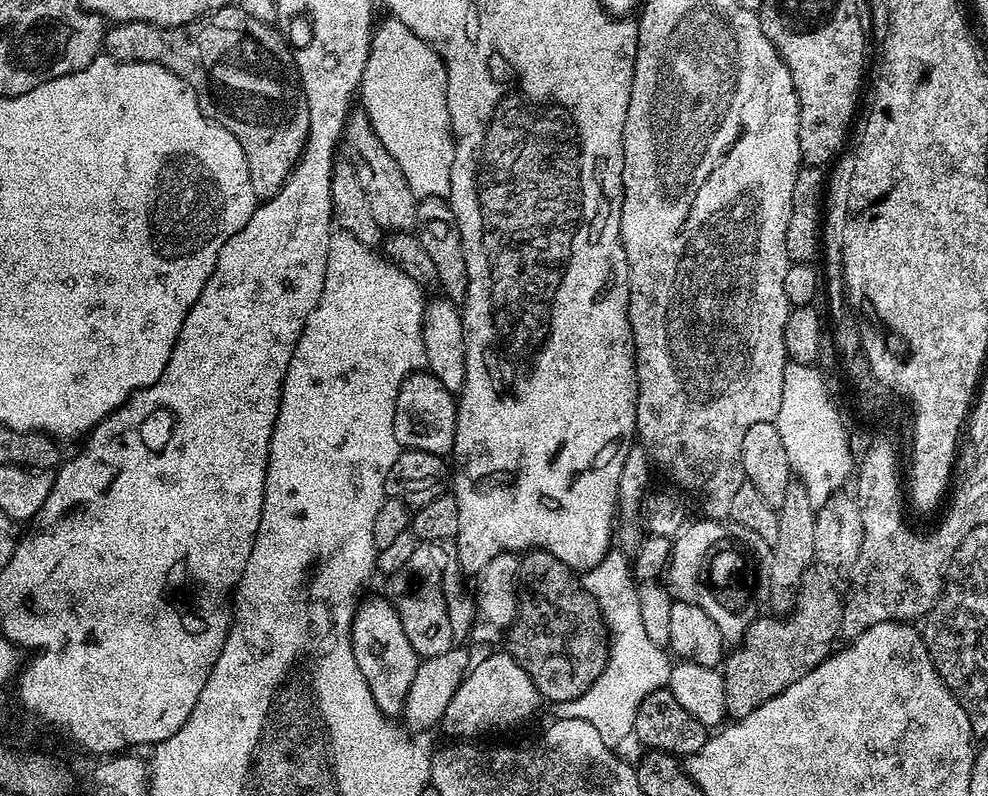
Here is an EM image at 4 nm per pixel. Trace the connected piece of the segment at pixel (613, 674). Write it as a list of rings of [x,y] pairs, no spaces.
[[[613,546],[609,548],[607,560],[604,560],[603,567],[596,573],[587,573],[583,577],[583,591],[587,595],[596,592],[596,596],[600,597],[603,604],[604,615],[608,616],[609,630],[615,635],[615,651],[612,652],[611,668],[604,673],[604,678],[597,684],[596,689],[591,689],[584,696],[580,696],[571,707],[571,715],[576,716],[580,720],[589,720],[598,730],[598,734],[602,738],[602,742],[609,746],[620,744],[635,729],[638,724],[640,709],[644,707],[644,700],[651,692],[663,689],[668,682],[668,674],[670,671],[670,660],[664,657],[665,649],[650,642],[650,638],[646,638],[646,630],[642,630],[642,614],[640,613],[640,594],[638,591],[637,581],[634,579],[634,564],[624,552],[619,552],[619,547]]]

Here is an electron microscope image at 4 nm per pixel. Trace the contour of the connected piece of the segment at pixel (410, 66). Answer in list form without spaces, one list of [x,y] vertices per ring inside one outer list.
[[[387,18],[372,32],[358,89],[375,143],[398,169],[407,191],[417,197],[447,197],[452,165],[452,129],[448,127],[446,74],[440,55],[410,26]]]

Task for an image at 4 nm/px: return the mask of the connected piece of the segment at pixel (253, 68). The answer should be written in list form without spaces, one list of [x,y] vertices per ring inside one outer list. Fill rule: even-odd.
[[[139,22],[119,23],[113,28],[116,28],[113,32],[111,29],[104,33],[103,51],[110,54],[114,48],[122,52],[121,56],[118,56],[121,65],[129,66],[128,64],[140,64],[144,61],[152,64],[153,69],[163,70],[169,76],[176,77],[194,97],[194,104],[199,115],[209,125],[215,126],[221,133],[227,134],[232,143],[240,148],[241,154],[245,158],[245,168],[251,178],[251,190],[257,201],[274,201],[285,187],[290,174],[295,171],[296,164],[304,155],[304,144],[308,141],[307,103],[302,99],[301,93],[297,89],[295,92],[291,82],[284,77],[284,68],[280,65],[279,58],[274,53],[260,48],[262,46],[251,36],[245,35],[239,27],[229,26],[228,29],[220,32],[218,22],[214,22],[214,32],[204,32],[198,40],[186,40],[186,46],[180,46],[180,40],[174,40],[173,31],[172,38],[170,38],[170,30],[160,30],[160,40],[156,40],[156,30]],[[271,140],[297,140],[297,144],[292,148],[292,153],[288,156],[288,161],[283,162],[284,156],[280,152],[273,153],[268,148],[252,149],[260,148],[263,144],[270,143]]]

